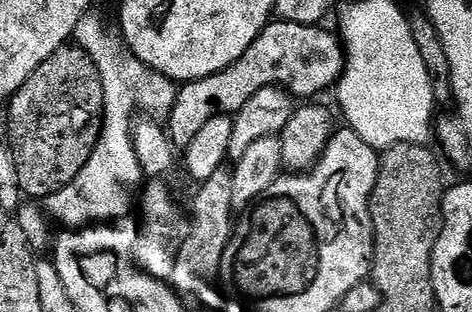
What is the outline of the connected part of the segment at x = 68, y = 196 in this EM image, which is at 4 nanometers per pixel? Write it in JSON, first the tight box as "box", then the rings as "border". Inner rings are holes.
{"box":[46,62,177,228],"border":[[[144,62],[136,66],[102,66],[101,84],[105,92],[103,105],[103,130],[93,156],[81,168],[81,172],[65,188],[61,188],[46,199],[47,210],[67,228],[86,228],[92,224],[111,224],[114,218],[123,218],[133,210],[131,193],[144,181],[145,175],[139,167],[137,153],[131,139],[135,108],[144,110],[147,116],[170,114],[177,93],[176,83],[163,74],[148,70]]]}

